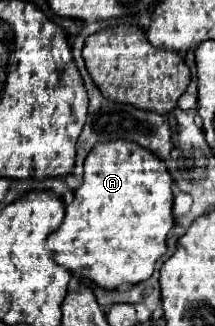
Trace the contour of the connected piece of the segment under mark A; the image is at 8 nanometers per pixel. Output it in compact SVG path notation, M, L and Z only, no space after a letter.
M124 139L98 143L84 161L84 181L74 191L74 201L66 205L66 217L62 225L48 239L52 259L66 267L72 275L86 277L100 287L118 289L120 285L140 283L154 273L156 261L168 249L166 237L174 227L172 205L172 175L158 155Z

